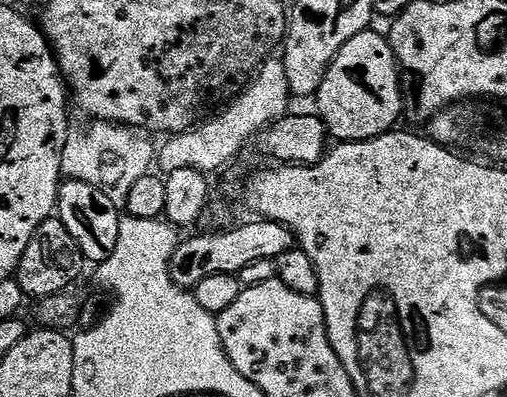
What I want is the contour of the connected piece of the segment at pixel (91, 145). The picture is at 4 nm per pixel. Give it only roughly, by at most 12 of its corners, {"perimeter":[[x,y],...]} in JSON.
{"perimeter":[[72,119],[61,176],[115,203],[154,167],[152,133]]}

